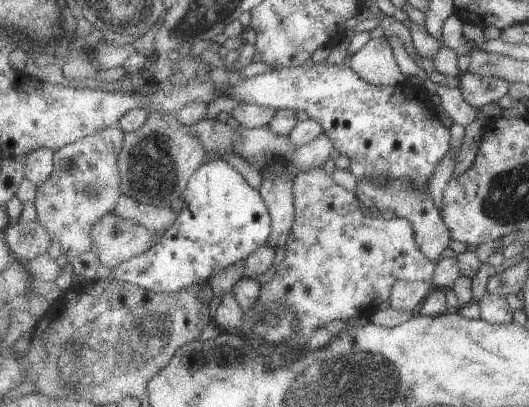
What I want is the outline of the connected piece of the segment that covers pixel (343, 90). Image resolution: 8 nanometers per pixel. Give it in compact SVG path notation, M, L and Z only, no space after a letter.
M321 61L317 64L312 63L311 67L304 64L293 66L292 68L281 66L272 69L270 73L256 75L251 78L245 77L238 85L227 85L229 86L227 87L227 89L229 89L227 92L229 93L229 97L239 101L239 103L245 102L248 104L272 107L275 111L282 110L283 108L296 112L305 111L309 118L313 118L324 127L325 133L330 135L339 153L350 159L349 171L359 182L372 179L376 179L378 182L390 182L391 180L407 178L417 187L427 190L430 187L430 179L437 169L437 164L441 161L442 157L445 157L445 155L450 152L449 149L451 149L451 143L449 143L449 141L451 141L451 131L449 131L449 127L443 125L443 121L441 121L441 117L439 117L439 109L433 104L433 101L431 101L432 88L428 84L425 86L414 86L411 83L405 82L404 84L394 86L374 86L372 83L365 81L356 71L353 71L353 68L347 67L347 65L340 67L339 64L328 65L325 61Z

